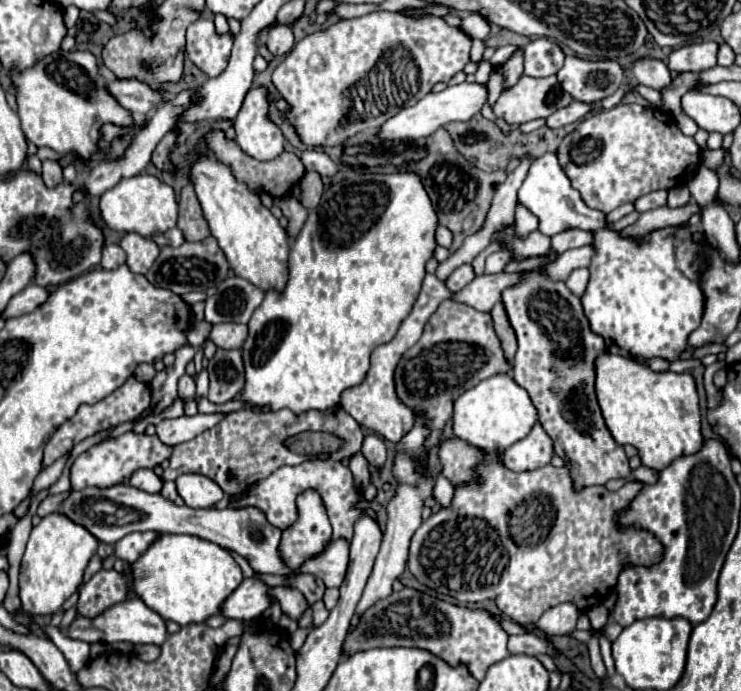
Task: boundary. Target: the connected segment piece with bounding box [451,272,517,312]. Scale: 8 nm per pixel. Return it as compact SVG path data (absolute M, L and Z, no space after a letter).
M503 272L491 276L483 274L473 278L463 290L453 292L451 300L457 300L481 312L489 312L501 300L501 290L515 282L517 282L517 274L503 274Z

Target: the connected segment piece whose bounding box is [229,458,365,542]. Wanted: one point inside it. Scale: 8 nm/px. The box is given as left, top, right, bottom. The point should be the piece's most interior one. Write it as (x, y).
(276, 495)

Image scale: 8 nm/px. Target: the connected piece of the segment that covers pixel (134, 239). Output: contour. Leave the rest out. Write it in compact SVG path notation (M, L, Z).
M137 232L125 234L121 238L121 248L127 254L127 266L137 274L145 274L159 256L159 246L153 240L139 236Z

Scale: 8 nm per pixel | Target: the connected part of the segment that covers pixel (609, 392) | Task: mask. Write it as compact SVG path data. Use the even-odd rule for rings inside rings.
M611 352L597 358L595 374L595 394L613 440L621 446L635 446L643 466L661 470L677 456L693 454L701 448L699 396L691 374L657 374L635 360Z

